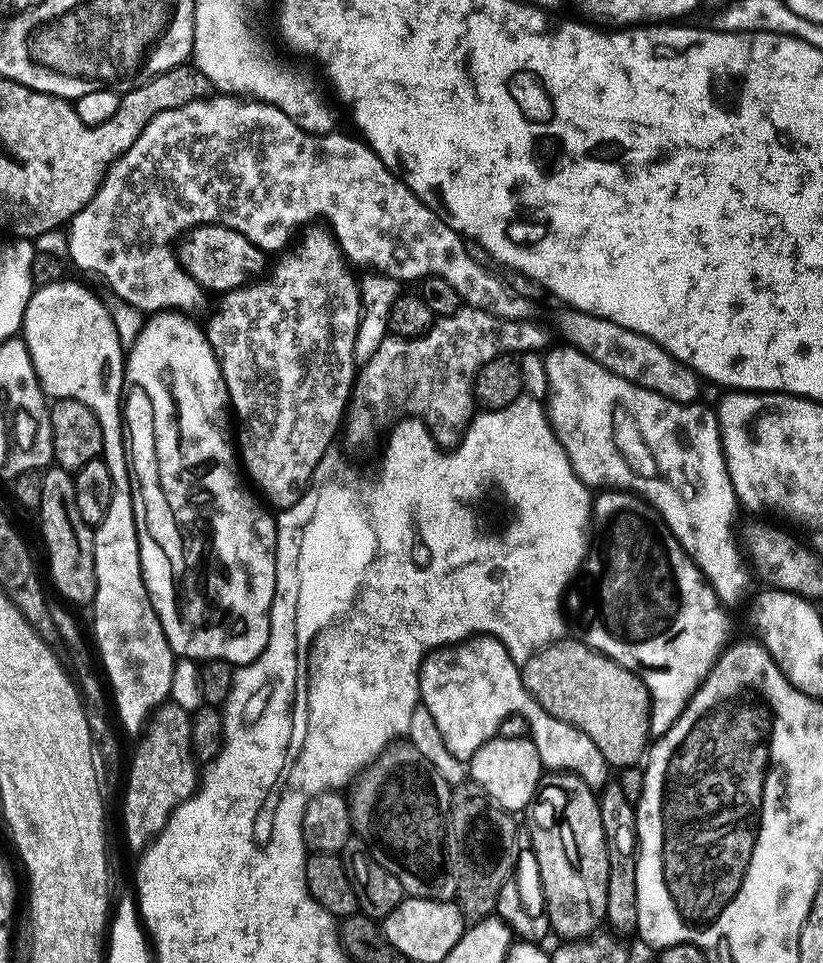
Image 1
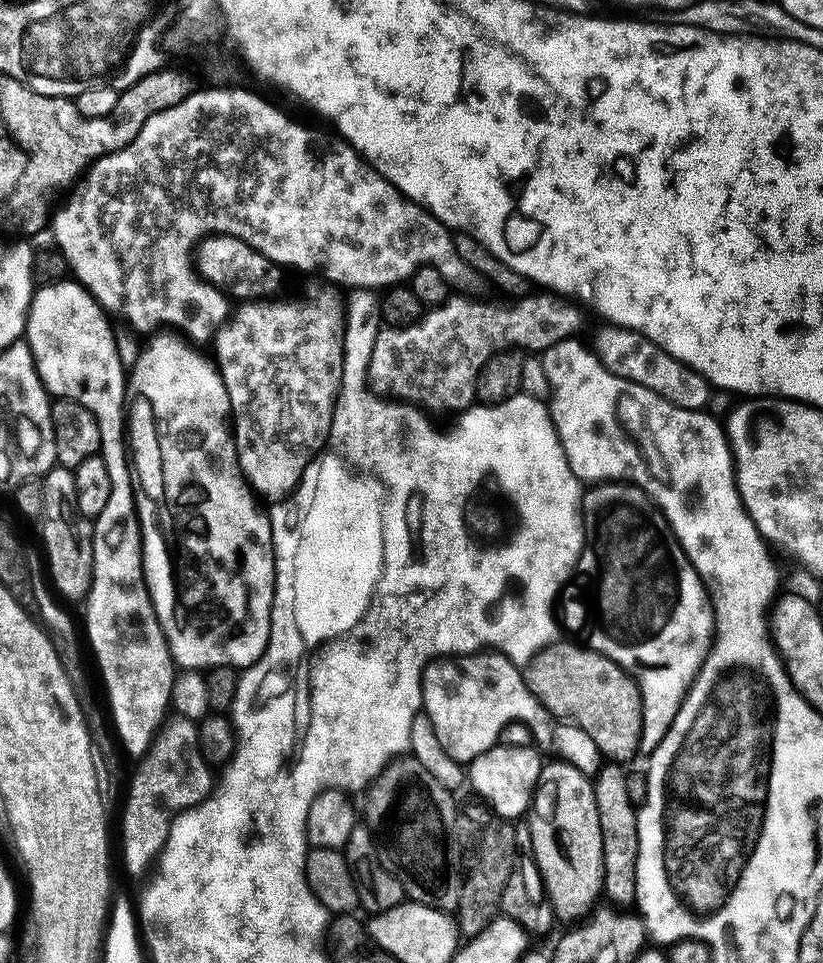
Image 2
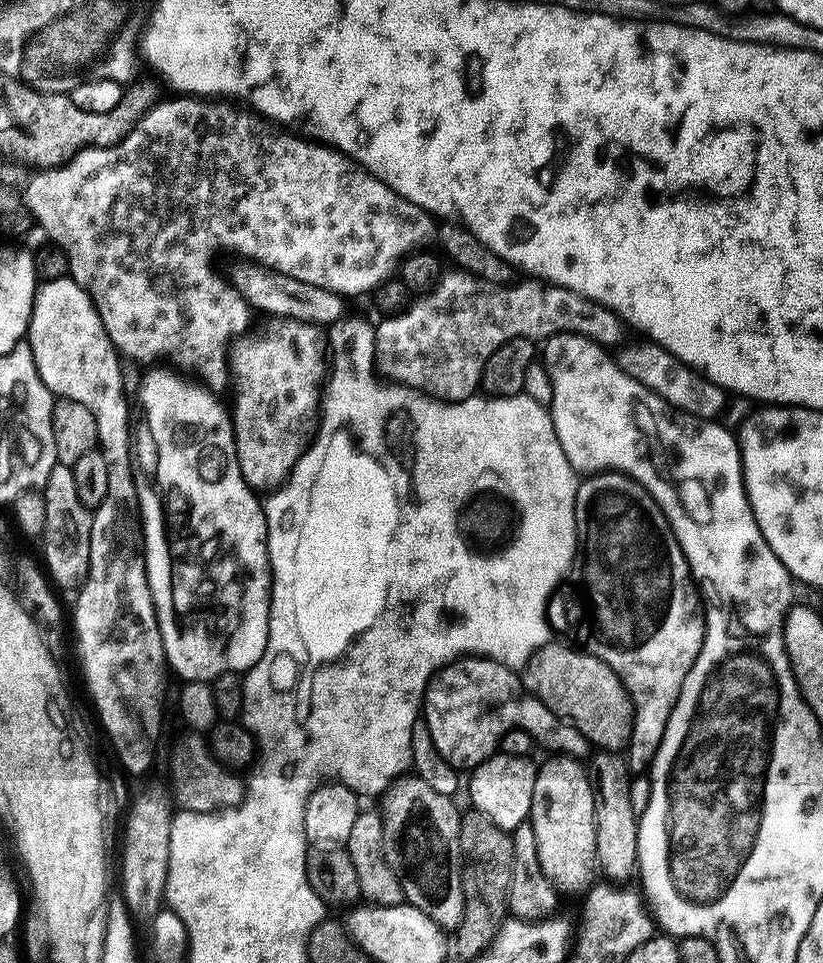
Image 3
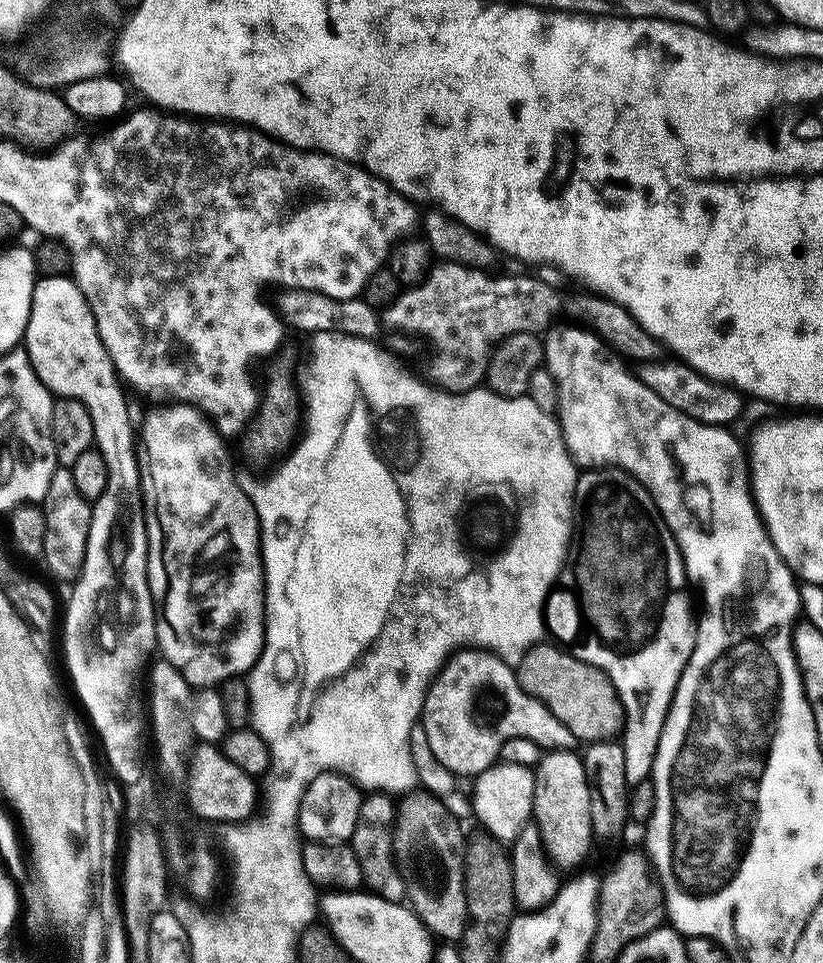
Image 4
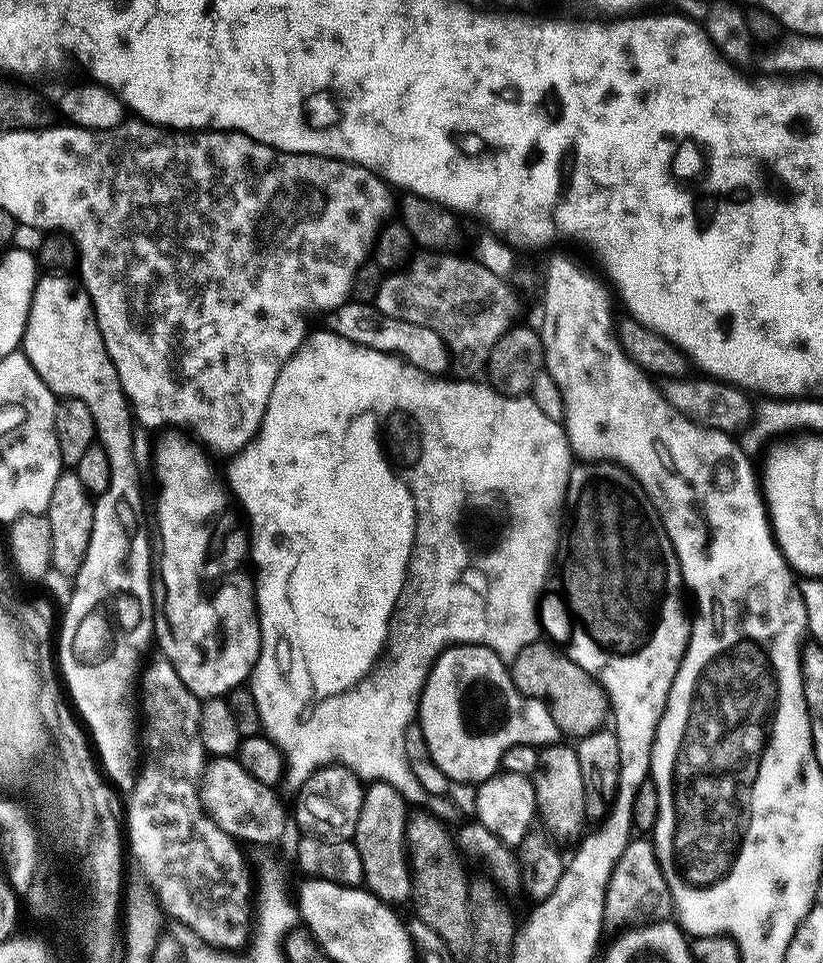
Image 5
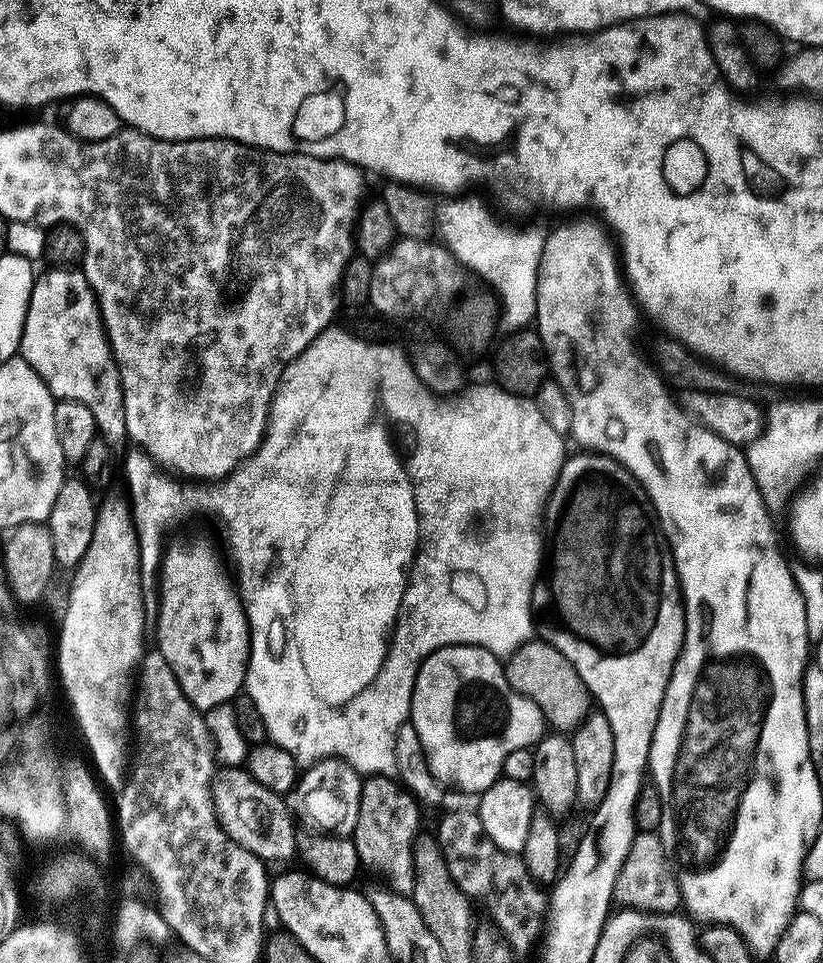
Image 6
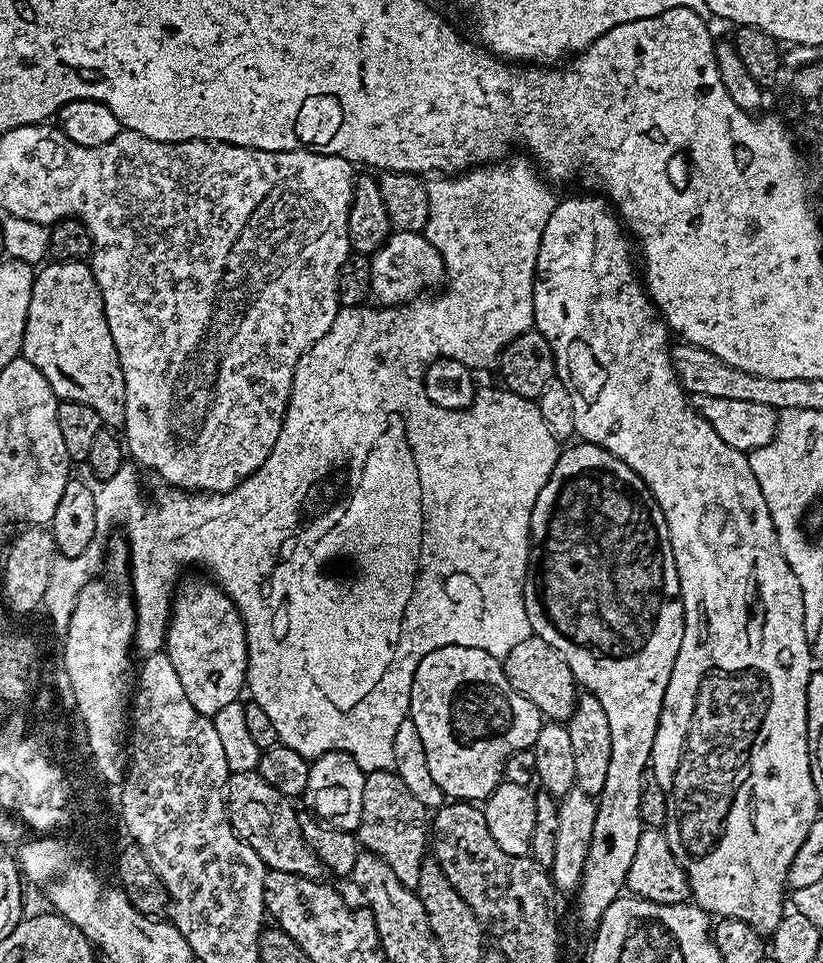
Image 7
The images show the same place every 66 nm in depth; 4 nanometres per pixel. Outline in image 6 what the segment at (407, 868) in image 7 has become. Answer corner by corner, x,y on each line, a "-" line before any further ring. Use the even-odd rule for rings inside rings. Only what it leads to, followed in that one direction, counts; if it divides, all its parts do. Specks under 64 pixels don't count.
369,775
360,785
360,805
358,806
358,826
354,826
350,839
358,850
358,858
365,869
377,872
389,889
398,895
411,897
414,886
414,866
412,865
412,845
420,822
420,812
416,809
418,800
403,783
392,776

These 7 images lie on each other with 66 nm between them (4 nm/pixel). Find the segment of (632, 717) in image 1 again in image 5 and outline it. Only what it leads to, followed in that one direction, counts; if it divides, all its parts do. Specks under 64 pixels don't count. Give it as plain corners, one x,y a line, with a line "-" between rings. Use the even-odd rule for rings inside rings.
537,642
526,646
510,660
514,686
530,698
540,700
550,710
550,718
565,737
579,738
601,731
610,720
610,703
604,687
591,672
582,670
559,647

